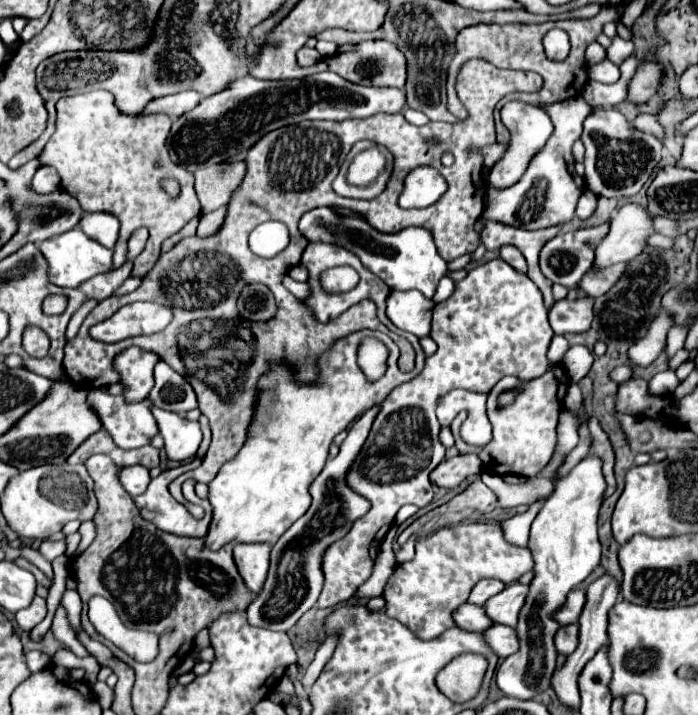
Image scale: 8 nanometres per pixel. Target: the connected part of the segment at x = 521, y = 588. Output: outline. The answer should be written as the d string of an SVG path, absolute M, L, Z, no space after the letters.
M511 583L511 585L507 585L501 593L497 593L495 597L491 597L491 599L483 605L483 609L487 611L487 617L489 617L493 623L501 623L501 625L515 627L519 609L521 609L523 603L525 603L525 595L527 595L527 585Z

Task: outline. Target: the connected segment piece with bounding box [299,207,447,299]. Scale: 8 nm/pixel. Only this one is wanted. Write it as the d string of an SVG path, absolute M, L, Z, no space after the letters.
M317 207L301 215L299 231L311 243L333 243L355 253L363 267L381 277L393 291L417 289L431 299L439 279L447 273L447 261L437 253L433 235L425 227L407 227L397 233L381 233L375 231L365 219L339 215L331 207Z

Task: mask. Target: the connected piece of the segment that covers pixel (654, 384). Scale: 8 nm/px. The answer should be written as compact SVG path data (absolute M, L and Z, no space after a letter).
M667 369L667 371L657 373L657 375L649 381L649 391L655 393L655 395L671 395L677 385L679 385L679 379L677 379L675 371Z

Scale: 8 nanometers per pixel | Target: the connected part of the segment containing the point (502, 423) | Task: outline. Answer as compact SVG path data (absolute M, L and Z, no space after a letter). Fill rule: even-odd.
M555 365L555 369L547 369L541 377L531 381L521 381L517 377L503 377L495 383L495 387L489 391L487 399L487 417L493 425L493 437L487 445L477 447L463 441L459 435L459 429L467 415L459 413L451 423L451 431L455 438L455 447L459 453L475 453L483 461L483 469L489 473L497 473L499 476L513 473L527 479L535 477L551 459L555 449L555 427L557 427L557 415L563 409L563 397L569 387L569 377L565 375L561 365ZM505 391L517 391L513 403L501 407L499 395Z

